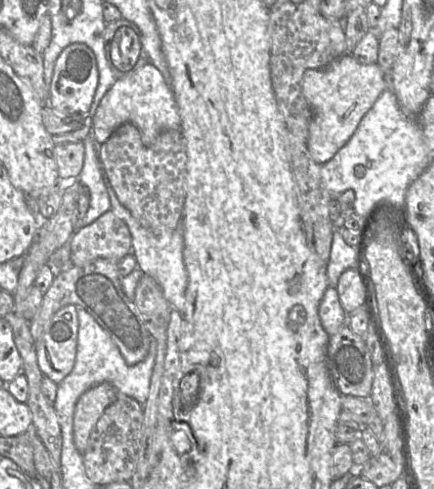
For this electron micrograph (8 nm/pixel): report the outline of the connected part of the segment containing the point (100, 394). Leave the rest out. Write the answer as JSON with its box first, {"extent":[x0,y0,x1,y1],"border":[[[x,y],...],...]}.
{"extent":[73,382,117,454],"border":[[[103,382],[89,388],[78,399],[74,411],[73,437],[81,454],[85,453],[90,435],[99,418],[117,397],[115,387]]]}

